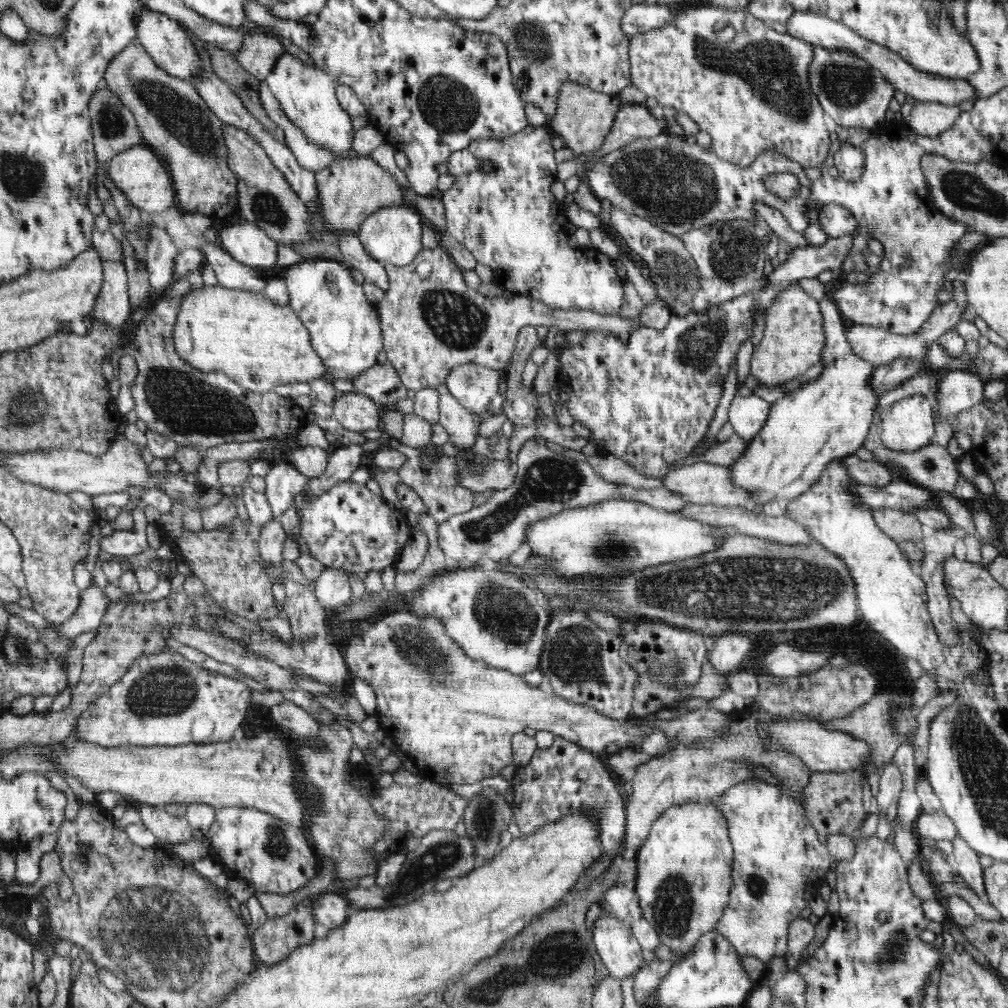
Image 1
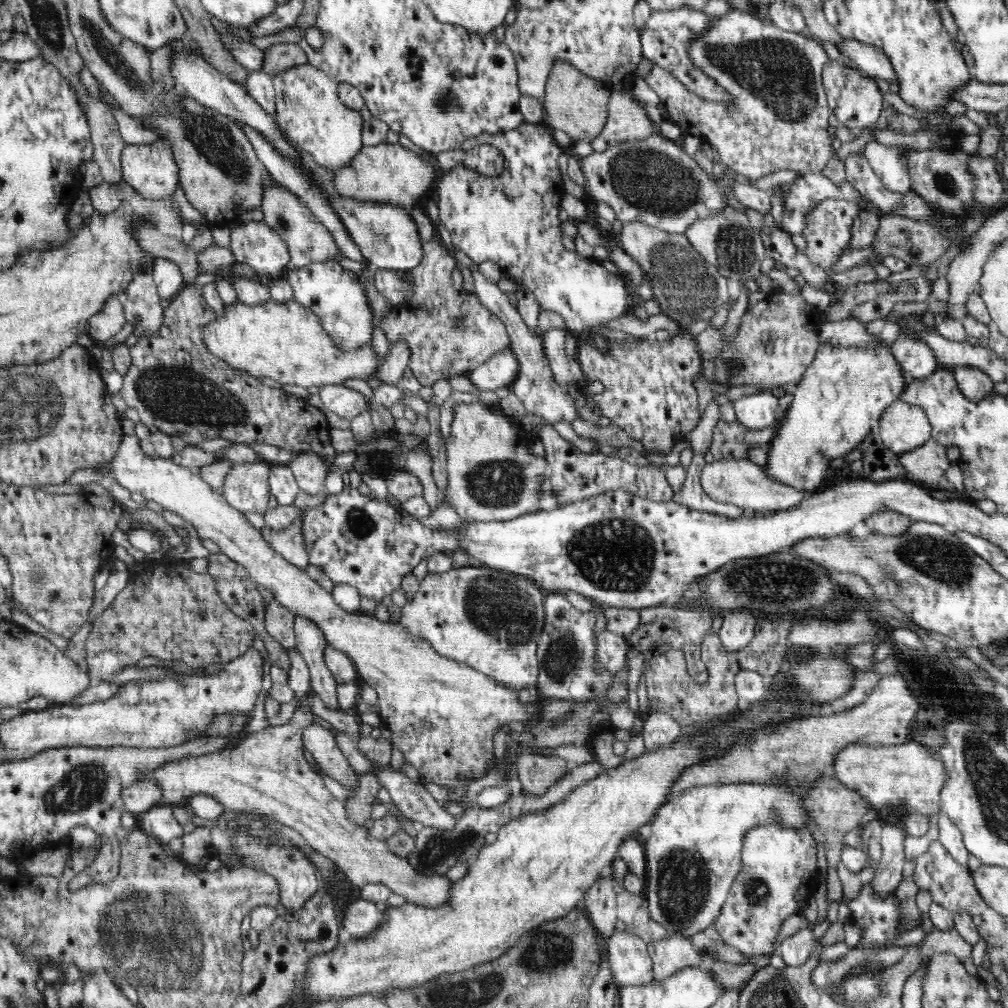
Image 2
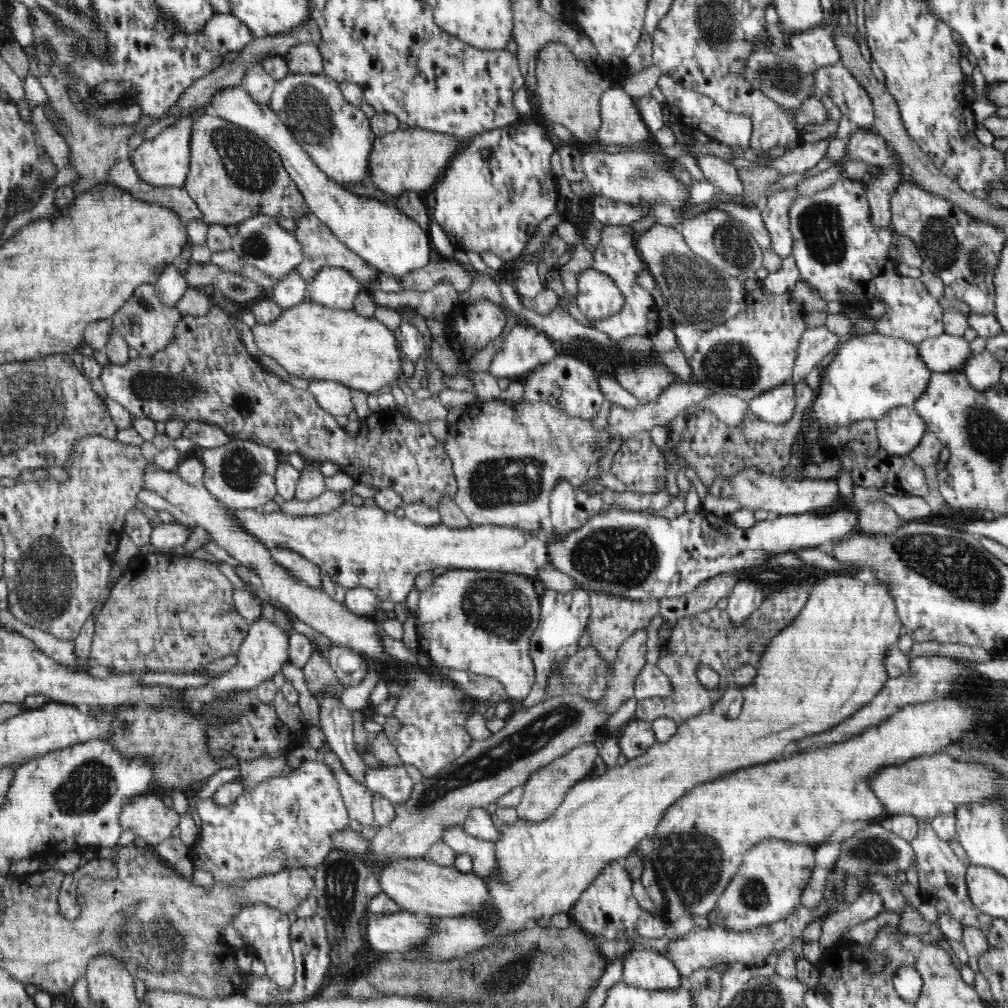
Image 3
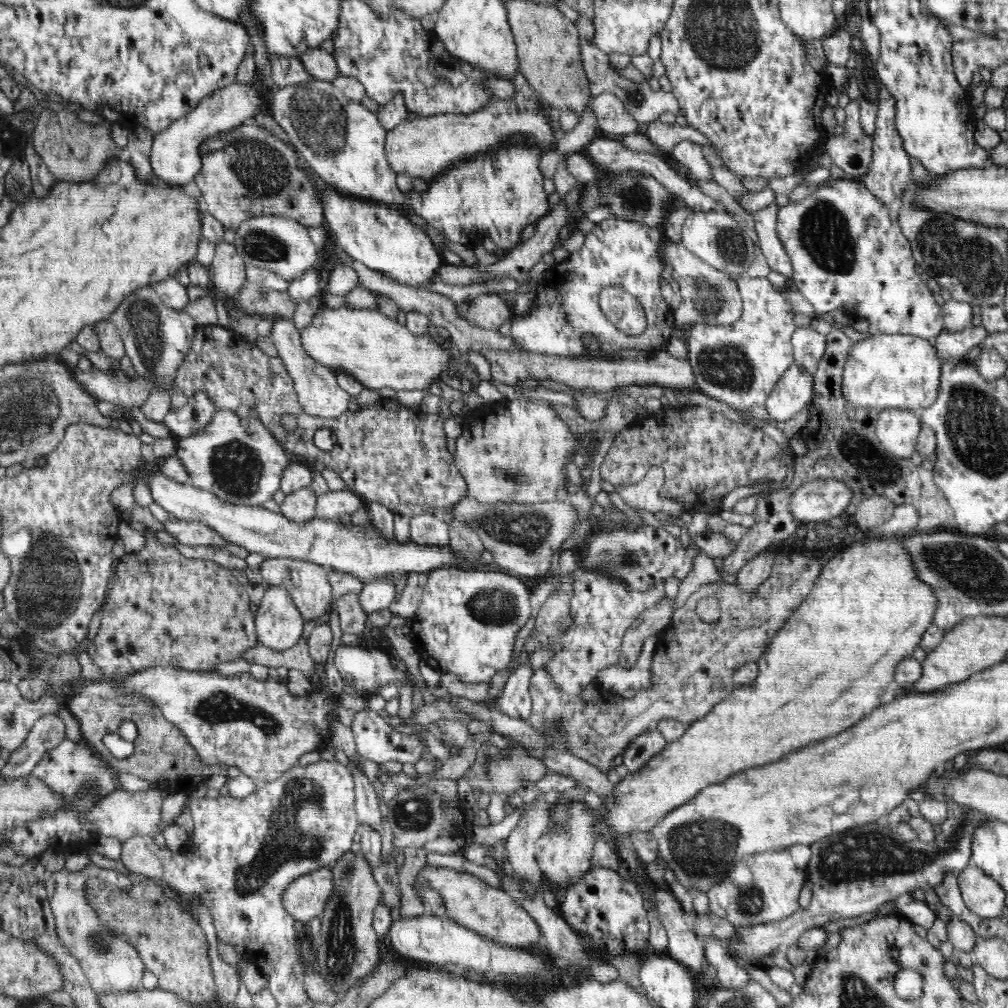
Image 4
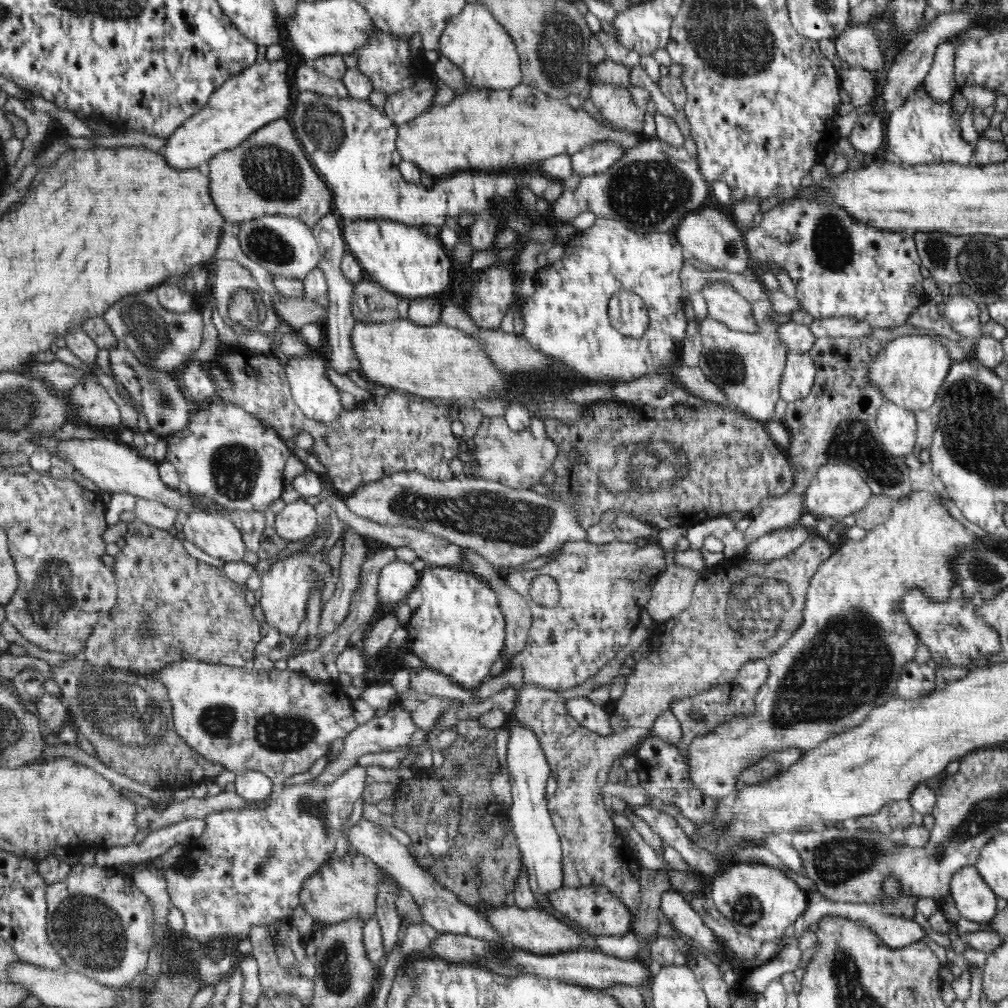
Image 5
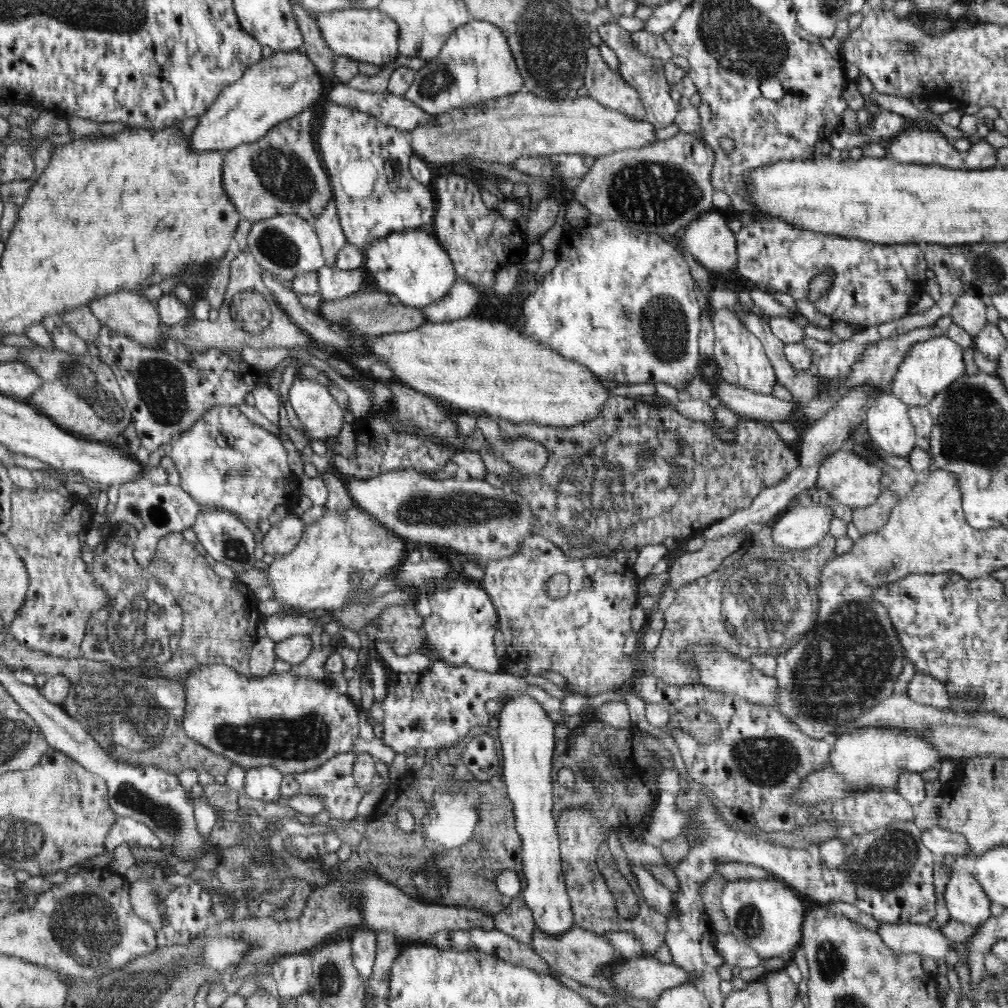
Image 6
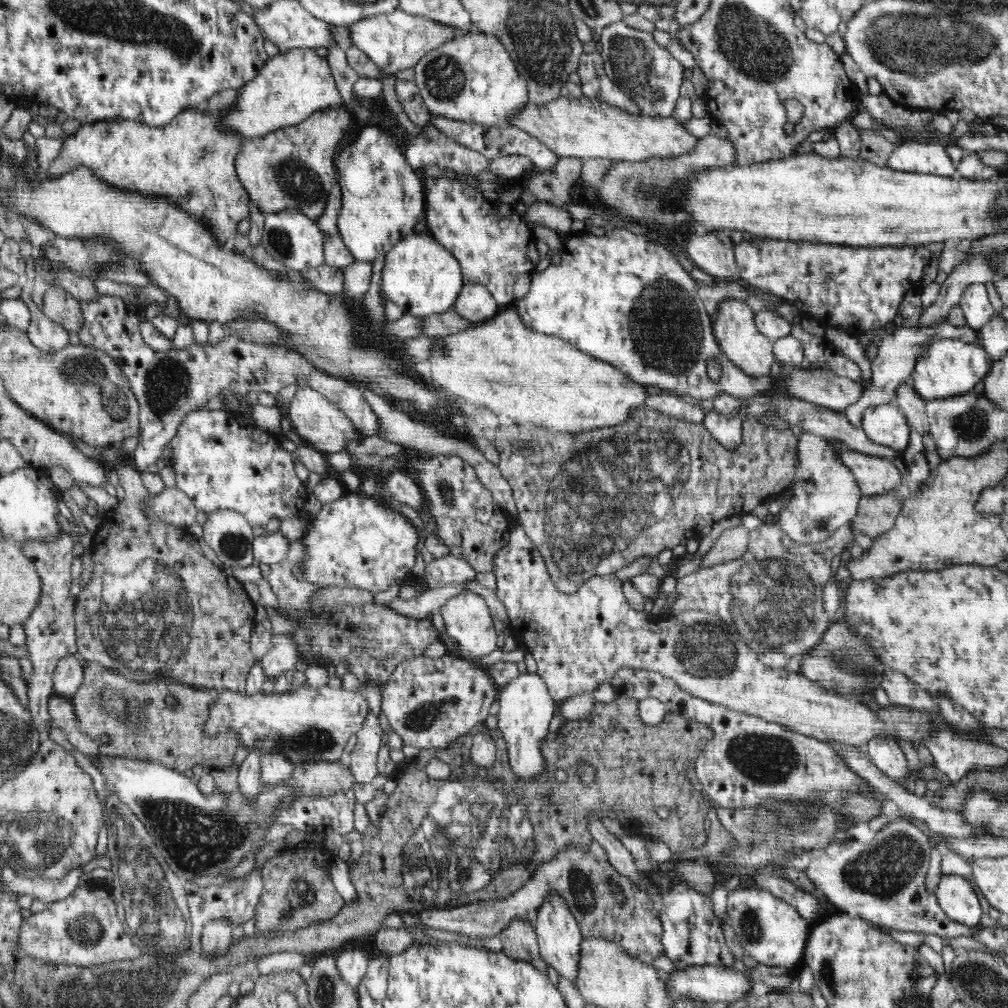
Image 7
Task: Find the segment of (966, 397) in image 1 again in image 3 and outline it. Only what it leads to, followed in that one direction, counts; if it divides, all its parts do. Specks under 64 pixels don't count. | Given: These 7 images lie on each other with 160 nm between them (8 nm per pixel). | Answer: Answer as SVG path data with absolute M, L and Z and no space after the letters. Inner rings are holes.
M988 350L966 359L964 374L974 390L986 390L1000 381L1001 362Z

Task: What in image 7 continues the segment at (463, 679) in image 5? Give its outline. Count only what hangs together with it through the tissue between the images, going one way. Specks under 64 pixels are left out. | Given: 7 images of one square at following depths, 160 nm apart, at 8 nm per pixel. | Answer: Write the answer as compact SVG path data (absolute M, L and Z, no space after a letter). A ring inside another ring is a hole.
M466 591L450 598L439 609L444 619L444 632L448 637L456 640L456 648L452 648L451 651L447 649L451 656L476 662L483 657L491 656L492 652L497 649L498 636L494 630L494 623L488 605L486 605L486 601L482 596Z

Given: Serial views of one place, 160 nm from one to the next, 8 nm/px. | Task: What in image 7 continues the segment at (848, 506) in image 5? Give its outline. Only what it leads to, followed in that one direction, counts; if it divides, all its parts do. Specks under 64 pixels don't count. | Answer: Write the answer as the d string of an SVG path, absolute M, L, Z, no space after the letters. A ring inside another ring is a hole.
M848 448L840 452L839 459L852 471L862 497L894 490L904 472L897 462Z

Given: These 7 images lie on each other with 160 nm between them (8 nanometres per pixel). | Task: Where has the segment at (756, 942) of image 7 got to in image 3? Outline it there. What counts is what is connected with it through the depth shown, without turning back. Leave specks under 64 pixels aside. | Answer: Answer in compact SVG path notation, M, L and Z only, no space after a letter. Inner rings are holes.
M776 838L761 840L748 849L738 872L722 892L715 909L708 914L710 924L746 932L794 914L800 909L802 892L812 876L815 849L814 845Z

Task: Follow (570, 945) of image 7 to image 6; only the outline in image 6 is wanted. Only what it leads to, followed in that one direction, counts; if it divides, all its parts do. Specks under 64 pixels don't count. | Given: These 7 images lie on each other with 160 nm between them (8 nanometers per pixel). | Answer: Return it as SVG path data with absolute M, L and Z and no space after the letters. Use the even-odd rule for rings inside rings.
M529 692L504 701L503 708L496 717L499 722L496 736L501 741L503 777L507 786L506 796L513 804L514 826L522 846L521 862L527 885L521 895L527 907L531 909L535 925L538 925L540 931L544 931L548 935L564 934L564 931L575 926L575 918L562 872L560 839L552 812L554 795L551 773L555 753L554 726L556 723L548 718L548 713L543 705L534 700Z

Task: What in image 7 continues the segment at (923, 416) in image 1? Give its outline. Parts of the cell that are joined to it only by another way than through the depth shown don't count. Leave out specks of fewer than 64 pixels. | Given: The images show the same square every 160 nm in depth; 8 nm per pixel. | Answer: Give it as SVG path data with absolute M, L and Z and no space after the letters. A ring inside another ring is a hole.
M896 403L870 406L862 416L861 427L872 442L892 450L907 448L911 427Z

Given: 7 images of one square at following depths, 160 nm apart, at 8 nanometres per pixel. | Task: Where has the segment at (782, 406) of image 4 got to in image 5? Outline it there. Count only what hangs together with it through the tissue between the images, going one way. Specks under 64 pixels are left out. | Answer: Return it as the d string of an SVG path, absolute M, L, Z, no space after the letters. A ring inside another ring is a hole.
M791 351L786 354L786 364L779 384L779 398L787 403L806 398L816 378L814 359L807 353Z

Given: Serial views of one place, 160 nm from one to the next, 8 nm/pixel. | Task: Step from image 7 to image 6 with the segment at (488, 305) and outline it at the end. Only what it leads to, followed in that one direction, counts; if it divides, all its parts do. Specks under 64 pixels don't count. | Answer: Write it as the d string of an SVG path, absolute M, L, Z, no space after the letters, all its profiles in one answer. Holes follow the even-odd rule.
M457 280L448 294L421 308L428 323L450 322L469 317L480 304L478 288L467 281Z

